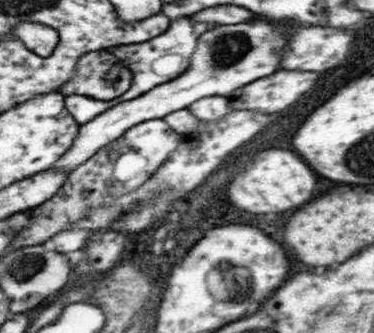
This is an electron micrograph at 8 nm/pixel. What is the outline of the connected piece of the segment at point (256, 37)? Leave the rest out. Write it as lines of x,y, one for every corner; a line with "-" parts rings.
251,21
251,23
239,23
239,25
221,25
205,35
199,35
199,43
195,49
195,55
191,59
191,69
187,69
179,79
171,79
171,83
163,83
159,87
153,87
147,91
147,95
141,95
137,99
119,103
105,111
103,115
97,115
91,123
79,127
79,135
75,137
73,147
70,147
50,169
61,171
73,171
77,166
85,163
87,159
95,155
107,143
119,139
127,129
131,129
137,123
149,121
149,119
161,119
173,111
189,107
193,101
209,96
223,96
234,93
235,90
249,85
251,81
261,80
279,69
279,55
288,45
285,41
285,31
295,27
303,27
303,23
269,23
269,21

